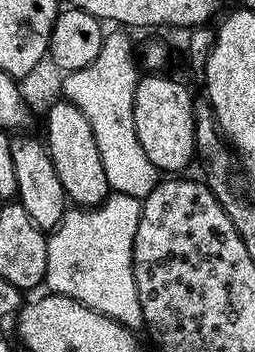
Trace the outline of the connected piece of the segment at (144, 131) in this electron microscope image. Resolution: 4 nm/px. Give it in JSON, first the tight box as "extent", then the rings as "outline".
{"extent":[134,72,195,172],"outline":[[[161,72],[146,73],[134,88],[135,132],[143,151],[159,171],[181,172],[195,158],[195,101],[183,83],[163,75]]]}

